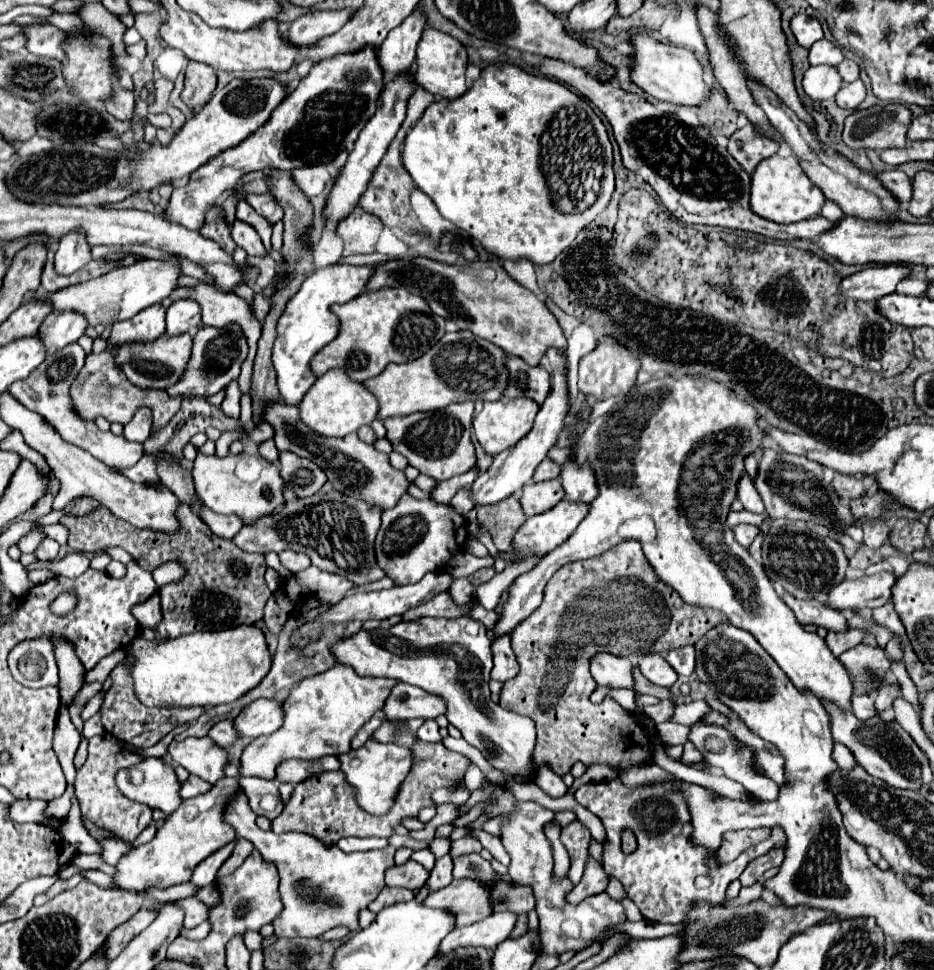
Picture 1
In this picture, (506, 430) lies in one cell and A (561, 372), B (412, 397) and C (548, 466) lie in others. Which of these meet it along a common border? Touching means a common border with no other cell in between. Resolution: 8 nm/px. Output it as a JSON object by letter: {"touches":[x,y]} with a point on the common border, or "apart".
{"A":{"touches":[523,436]},"B":{"touches":[493,400]},"C":"apart"}

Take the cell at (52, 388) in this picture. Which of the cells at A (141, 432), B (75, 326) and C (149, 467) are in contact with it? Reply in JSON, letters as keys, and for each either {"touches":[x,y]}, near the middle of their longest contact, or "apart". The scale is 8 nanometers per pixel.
{"A":{"touches":[132,440]},"B":{"touches":[62,347]},"C":{"touches":[132,465]}}

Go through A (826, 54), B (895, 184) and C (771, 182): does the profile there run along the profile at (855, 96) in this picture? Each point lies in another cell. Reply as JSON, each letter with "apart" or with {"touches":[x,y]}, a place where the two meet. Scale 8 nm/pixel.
{"A":"apart","B":"apart","C":"apart"}

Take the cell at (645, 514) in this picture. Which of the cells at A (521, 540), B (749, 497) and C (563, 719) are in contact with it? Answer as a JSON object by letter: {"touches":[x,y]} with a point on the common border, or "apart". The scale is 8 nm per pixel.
{"A":{"touches":[572,533]},"B":{"touches":[736,486]},"C":{"touches":[649,565]}}

